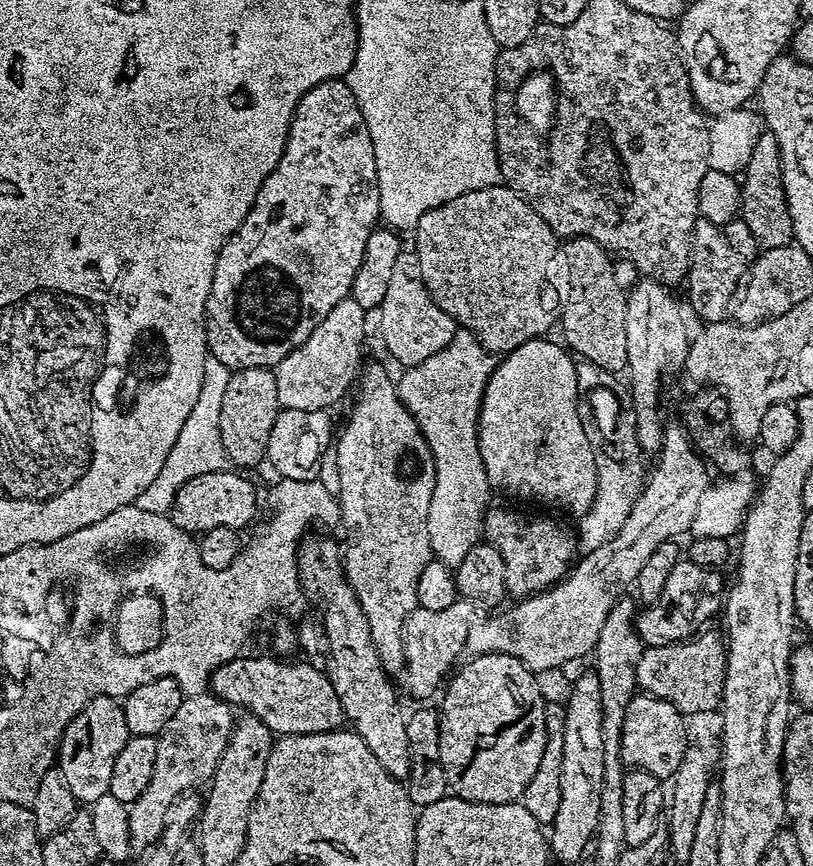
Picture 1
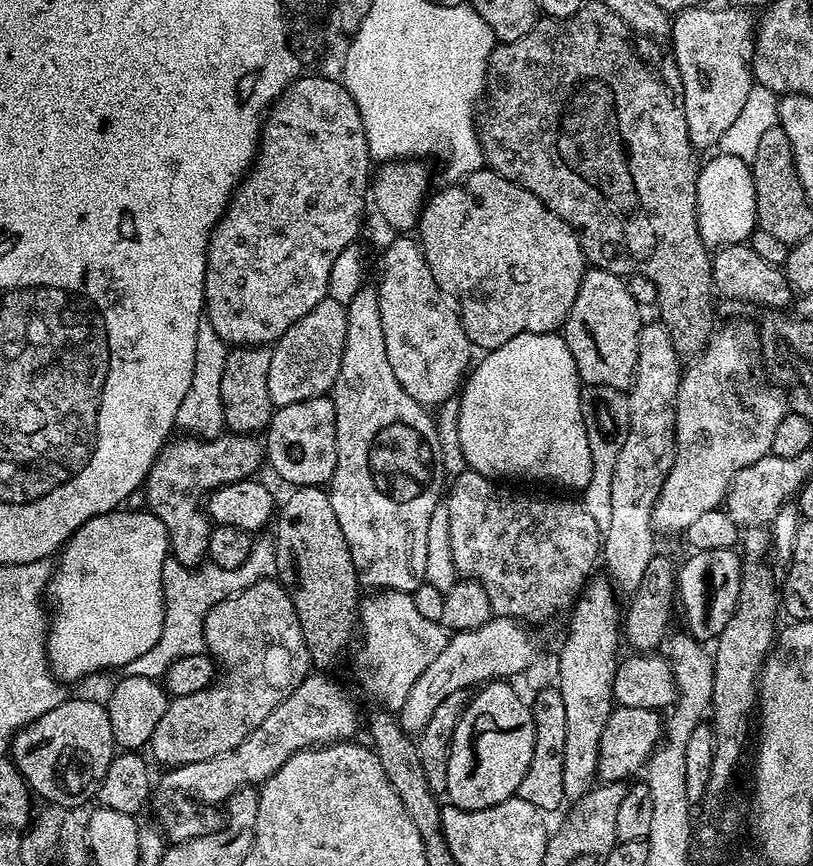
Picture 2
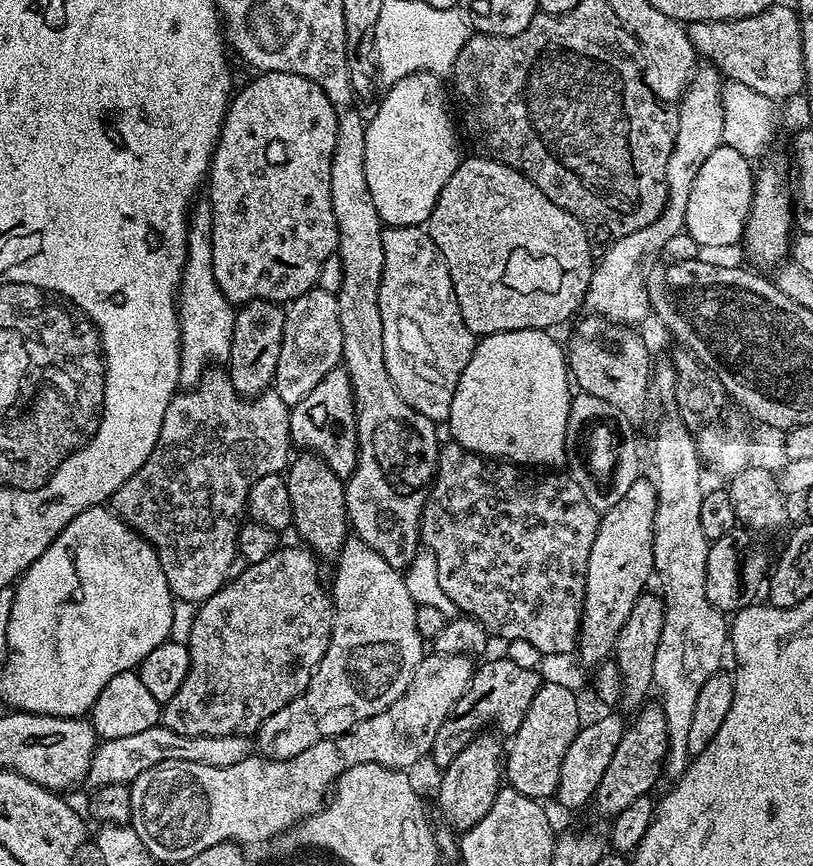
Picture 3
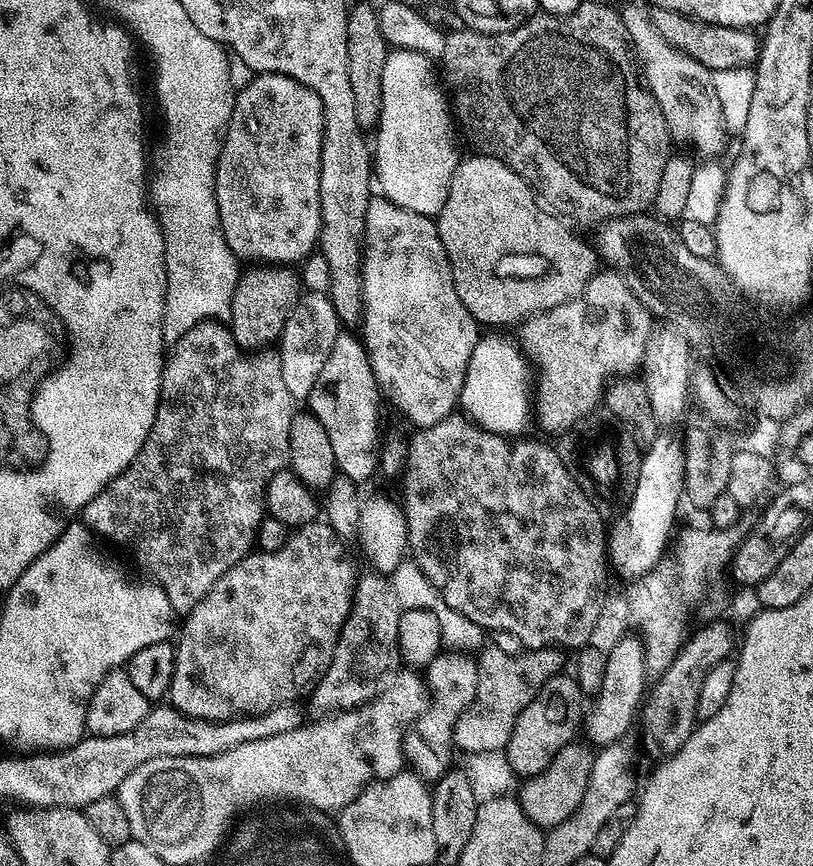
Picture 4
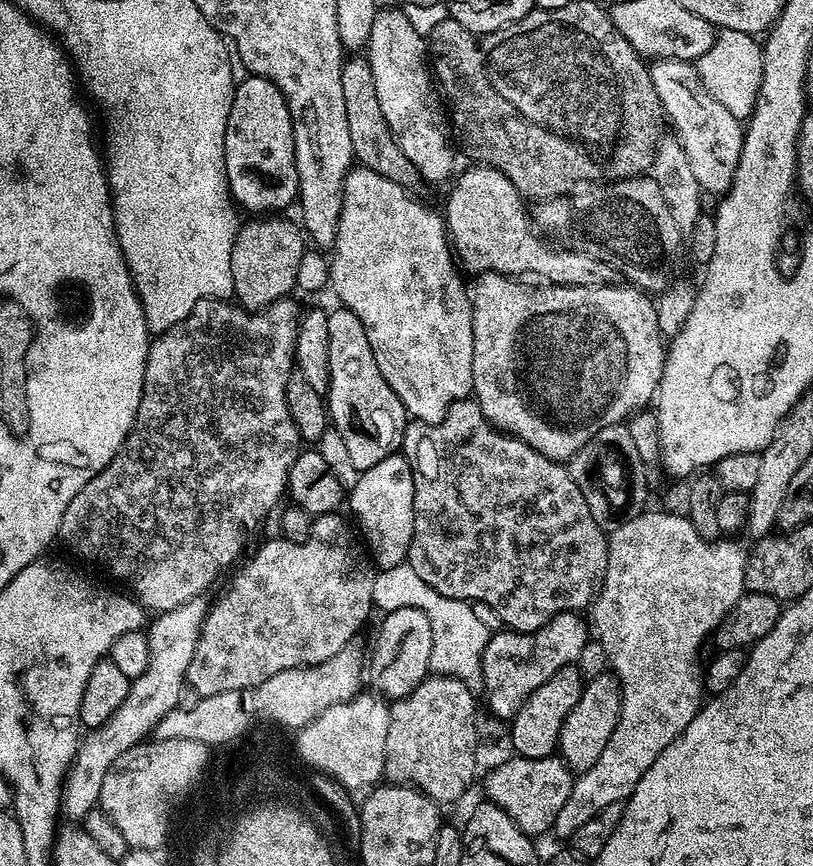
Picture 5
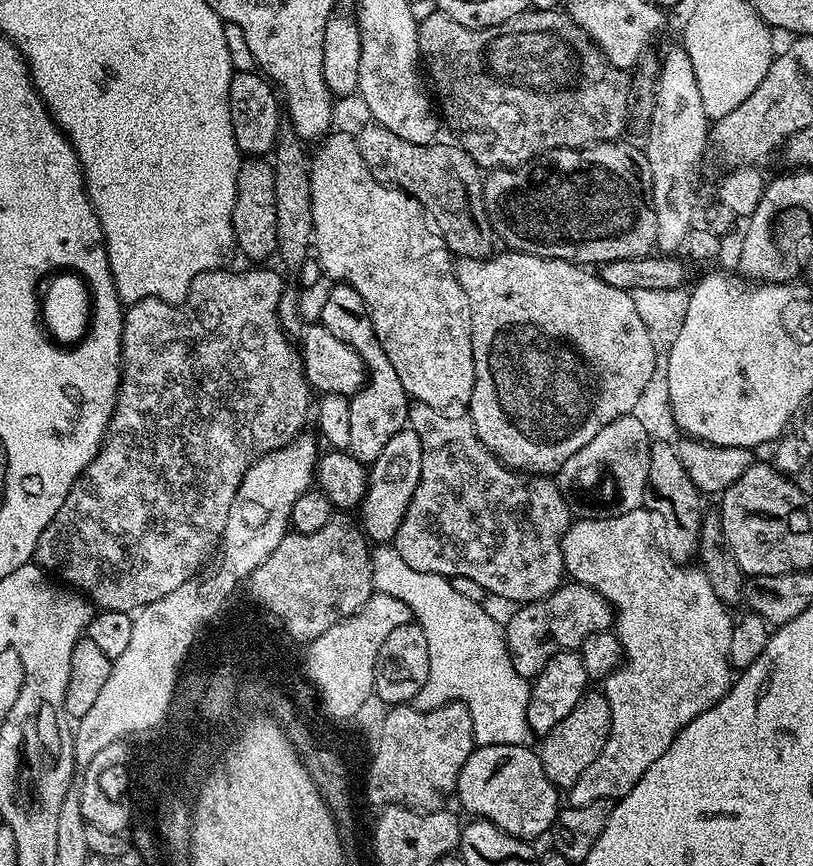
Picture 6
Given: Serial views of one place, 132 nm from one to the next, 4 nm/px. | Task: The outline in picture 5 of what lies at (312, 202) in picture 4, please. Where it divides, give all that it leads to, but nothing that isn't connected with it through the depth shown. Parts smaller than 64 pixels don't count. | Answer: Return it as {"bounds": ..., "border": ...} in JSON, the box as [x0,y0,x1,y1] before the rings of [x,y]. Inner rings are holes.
{"bounds":[224,75,300,214],"border":[[[245,75],[245,80],[241,79],[236,86],[236,93],[232,99],[230,106],[230,118],[226,122],[226,146],[224,153],[226,154],[226,178],[228,179],[228,188],[232,191],[233,201],[241,209],[244,208],[248,214],[280,214],[285,210],[283,208],[293,207],[294,201],[300,194],[300,183],[298,182],[298,170],[296,169],[296,147],[294,146],[294,126],[292,125],[292,115],[288,109],[286,98],[282,94],[282,90],[273,80],[268,80],[265,76]]]}

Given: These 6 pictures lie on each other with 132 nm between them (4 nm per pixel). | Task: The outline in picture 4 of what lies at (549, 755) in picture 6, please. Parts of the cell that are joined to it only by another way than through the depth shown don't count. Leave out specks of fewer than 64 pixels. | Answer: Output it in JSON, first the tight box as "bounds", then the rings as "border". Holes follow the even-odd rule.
{"bounds":[582,635,650,746],"border":[[[631,635],[622,637],[613,648],[607,649],[606,674],[602,678],[602,686],[598,694],[587,709],[586,719],[582,724],[583,731],[585,733],[588,731],[587,739],[596,746],[607,746],[623,741],[632,719],[635,716],[637,719],[638,709],[646,696],[644,679],[649,679],[650,673],[647,664],[644,663],[644,641],[639,635]],[[640,699],[642,699],[641,704]],[[636,707],[638,707],[637,712]]]}

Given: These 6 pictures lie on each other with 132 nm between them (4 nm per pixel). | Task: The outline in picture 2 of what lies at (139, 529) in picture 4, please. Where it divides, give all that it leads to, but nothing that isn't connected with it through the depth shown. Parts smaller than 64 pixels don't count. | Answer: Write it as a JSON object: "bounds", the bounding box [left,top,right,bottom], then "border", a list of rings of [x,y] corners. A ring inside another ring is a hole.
{"bounds":[142,434,266,568],"border":[[[184,434],[181,437],[181,440],[169,439],[160,449],[142,485],[142,495],[147,511],[162,518],[166,526],[171,555],[186,567],[195,568],[205,563],[214,527],[207,511],[202,510],[208,493],[224,484],[255,477],[266,453],[263,443],[252,434],[221,434],[211,438]]]}

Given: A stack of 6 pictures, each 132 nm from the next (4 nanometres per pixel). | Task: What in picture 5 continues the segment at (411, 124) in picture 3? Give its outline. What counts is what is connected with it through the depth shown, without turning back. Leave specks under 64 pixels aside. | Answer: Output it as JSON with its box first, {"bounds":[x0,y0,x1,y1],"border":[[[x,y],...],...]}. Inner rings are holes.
{"bounds":[366,8,454,181],"border":[[[387,8],[377,12],[374,30],[370,30],[366,49],[370,70],[374,70],[374,90],[378,94],[378,106],[382,106],[382,114],[386,114],[386,122],[402,154],[410,158],[421,177],[425,181],[444,180],[448,175],[453,175],[454,140],[450,135],[450,120],[446,115],[441,93],[434,83],[428,46],[425,37],[410,26],[403,10],[396,9],[395,12],[394,9]]]}

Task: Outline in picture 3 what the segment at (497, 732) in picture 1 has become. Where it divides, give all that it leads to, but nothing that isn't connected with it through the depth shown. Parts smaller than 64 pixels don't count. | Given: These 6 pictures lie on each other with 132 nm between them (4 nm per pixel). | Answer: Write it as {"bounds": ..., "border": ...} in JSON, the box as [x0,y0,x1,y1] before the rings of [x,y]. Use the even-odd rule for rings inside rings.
{"bounds":[440,734,502,834],"border":[[[492,734],[473,735],[472,741],[441,775],[444,777],[440,780],[440,812],[444,815],[443,823],[456,834],[466,833],[482,822],[502,787],[502,744],[500,748],[501,741],[488,735]]]}

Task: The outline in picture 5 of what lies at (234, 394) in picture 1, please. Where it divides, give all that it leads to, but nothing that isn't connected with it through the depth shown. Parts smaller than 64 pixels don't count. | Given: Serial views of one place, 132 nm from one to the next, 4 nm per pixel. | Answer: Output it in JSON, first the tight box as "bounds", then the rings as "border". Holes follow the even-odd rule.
{"bounds":[230,214,306,312],"border":[[[280,214],[252,218],[245,228],[243,225],[236,233],[230,258],[232,296],[235,303],[249,312],[271,309],[272,304],[288,298],[296,288],[298,261],[306,250],[306,236],[295,219],[292,221],[284,218]]]}

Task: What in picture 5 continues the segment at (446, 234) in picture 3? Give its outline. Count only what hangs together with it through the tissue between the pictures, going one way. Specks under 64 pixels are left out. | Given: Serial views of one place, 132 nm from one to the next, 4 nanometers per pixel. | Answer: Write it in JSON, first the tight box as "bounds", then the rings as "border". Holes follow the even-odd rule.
{"bounds":[442,166,617,288],"border":[[[487,166],[468,167],[472,168],[455,177],[456,185],[448,196],[448,205],[442,208],[455,259],[463,267],[465,264],[472,274],[501,272],[503,276],[513,278],[541,276],[548,280],[544,282],[570,286],[597,288],[617,283],[617,269],[606,262],[568,246],[551,248],[544,241],[547,239],[534,227],[529,209],[528,212],[524,209],[525,197],[521,196],[514,182],[506,178],[506,174]]]}

